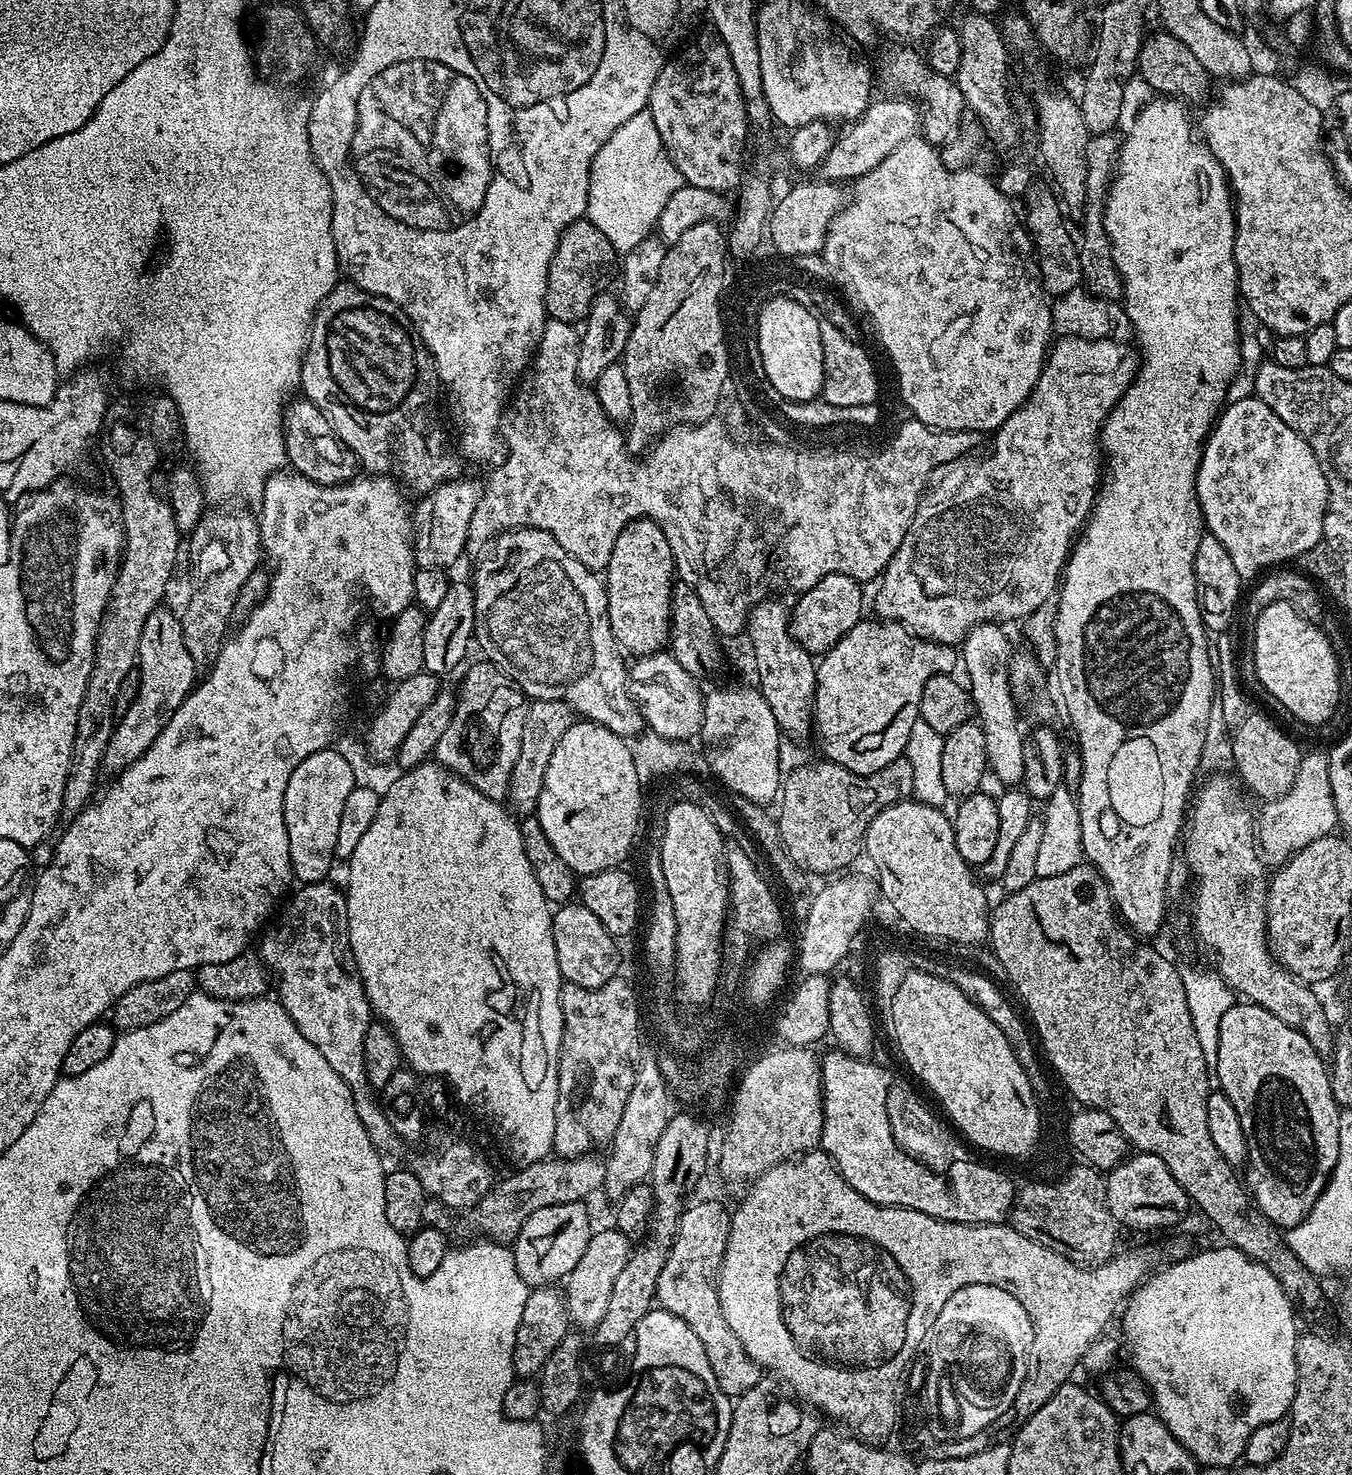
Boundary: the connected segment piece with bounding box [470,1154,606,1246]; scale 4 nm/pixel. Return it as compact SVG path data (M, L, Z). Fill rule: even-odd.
M589 1154L576 1156L572 1160L549 1158L517 1167L513 1176L506 1177L501 1184L500 1181L493 1183L491 1190L471 1209L470 1216L476 1223L477 1230L487 1239L508 1246L515 1241L516 1235L522 1230L522 1222L526 1222L526 1218L530 1218L534 1210L542 1210L542 1206L587 1201L591 1192L599 1193L604 1187L606 1163L598 1157L599 1155Z

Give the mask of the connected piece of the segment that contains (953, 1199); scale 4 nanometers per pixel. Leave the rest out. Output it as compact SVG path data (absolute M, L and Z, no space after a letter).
M833 1050L822 1056L820 1060L820 1082L824 1094L824 1125L822 1126L822 1134L820 1135L819 1147L823 1152L831 1158L832 1163L836 1165L837 1170L842 1174L842 1178L850 1185L854 1186L854 1190L858 1190L858 1194L862 1194L870 1202L875 1204L885 1204L886 1206L894 1206L895 1208L909 1208L910 1210L918 1210L922 1214L930 1214L939 1220L949 1220L950 1222L958 1222L959 1224L998 1224L1009 1219L1012 1205L1016 1199L1017 1189L1012 1188L1012 1184L999 1172L996 1168L991 1168L988 1164L976 1164L975 1159L966 1162L958 1162L950 1166L948 1172L940 1175L932 1172L925 1164L921 1164L915 1156L908 1155L903 1149L896 1144L893 1134L891 1134L890 1119L886 1114L886 1096L887 1090L894 1083L894 1077L887 1072L880 1064L871 1064L872 1060L861 1058L858 1056L850 1056L844 1051Z

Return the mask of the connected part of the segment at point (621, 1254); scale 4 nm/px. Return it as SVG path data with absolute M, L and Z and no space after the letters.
M609 1226L593 1231L590 1242L586 1246L586 1254L574 1266L574 1270L566 1278L562 1291L566 1297L568 1319L577 1329L595 1329L596 1324L602 1321L606 1306L609 1305L610 1292L614 1287L614 1280L621 1273L630 1253L630 1240L623 1232Z

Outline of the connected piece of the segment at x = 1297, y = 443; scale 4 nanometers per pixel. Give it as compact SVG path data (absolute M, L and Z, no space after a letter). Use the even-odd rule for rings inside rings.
M1255 398L1234 401L1221 411L1212 431L1208 434L1208 439L1204 442L1204 457L1200 460L1200 469L1196 475L1196 499L1200 502L1200 514L1207 531L1214 538L1218 538L1222 546L1226 546L1226 554L1230 554L1234 570L1238 570L1242 578L1256 575L1259 577L1265 570L1287 565L1324 540L1324 513L1328 511L1330 497L1328 479L1322 474L1318 458L1314 458L1314 450L1310 450L1307 442L1297 432L1290 430L1290 426L1286 426L1286 422L1282 422L1282 418L1278 418L1278 414L1274 414L1274 410L1266 406L1266 402Z

